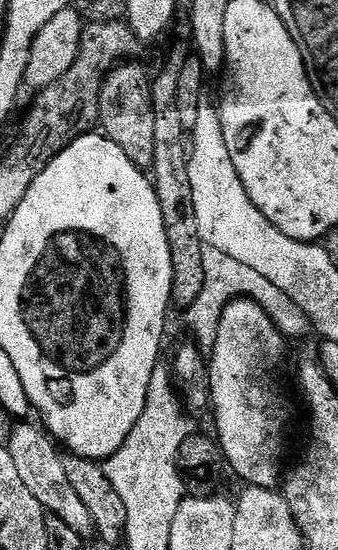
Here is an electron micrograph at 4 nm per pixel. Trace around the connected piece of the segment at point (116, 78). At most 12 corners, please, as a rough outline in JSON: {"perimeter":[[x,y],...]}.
{"perimeter":[[137,60],[106,74],[99,126],[143,171],[155,160],[151,74]]}

